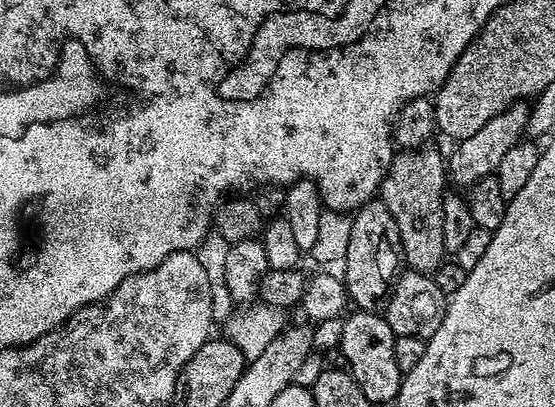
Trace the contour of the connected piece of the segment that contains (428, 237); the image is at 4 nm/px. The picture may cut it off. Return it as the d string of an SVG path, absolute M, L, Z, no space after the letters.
M434 146L399 151L382 179L380 198L388 210L392 210L392 218L396 218L400 252L413 271L430 274L443 263L445 256L442 255L446 252L446 204L442 199L446 196L446 184L448 185L448 164Z

